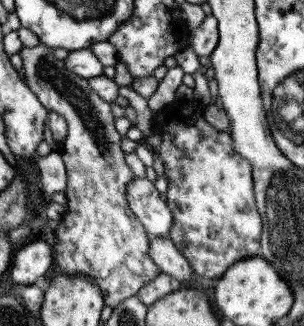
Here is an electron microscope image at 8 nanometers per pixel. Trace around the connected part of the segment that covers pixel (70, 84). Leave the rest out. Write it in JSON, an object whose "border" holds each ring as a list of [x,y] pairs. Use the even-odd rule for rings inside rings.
{"border":[[[38,44],[33,49],[21,47],[18,54],[22,60],[21,77],[35,98],[48,111],[60,114],[66,122],[66,135],[59,144],[59,154],[64,164],[66,185],[65,194],[67,210],[62,219],[53,227],[57,244],[52,247],[52,261],[55,261],[59,272],[65,275],[81,273],[89,277],[99,288],[103,296],[104,306],[113,308],[119,302],[136,295],[143,286],[160,272],[157,265],[149,258],[149,237],[135,215],[129,210],[126,201],[126,184],[133,178],[123,154],[119,149],[122,136],[113,126],[114,116],[110,111],[110,103],[103,102],[88,85],[87,79],[73,74],[65,68],[62,60],[55,59],[51,49]]]}

